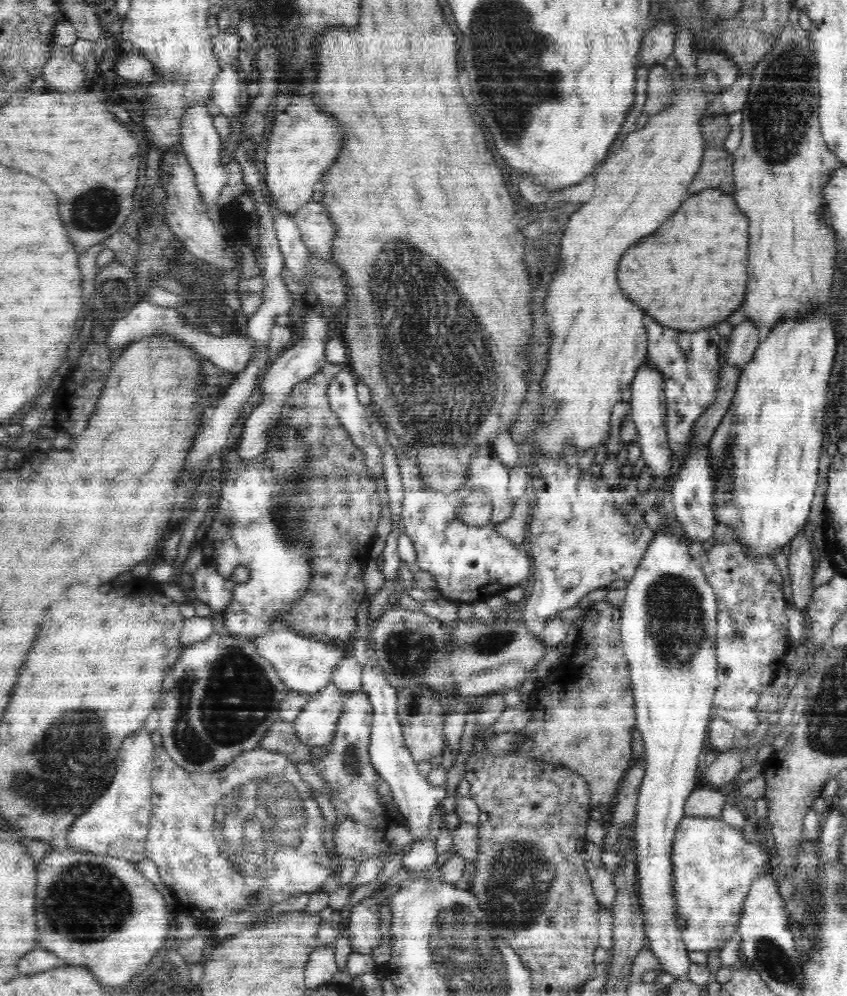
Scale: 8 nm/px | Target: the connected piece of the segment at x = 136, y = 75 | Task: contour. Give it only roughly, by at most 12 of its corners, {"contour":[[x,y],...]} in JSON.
{"contour":[[134,50],[115,60],[116,76],[124,80],[159,82],[155,66]]}

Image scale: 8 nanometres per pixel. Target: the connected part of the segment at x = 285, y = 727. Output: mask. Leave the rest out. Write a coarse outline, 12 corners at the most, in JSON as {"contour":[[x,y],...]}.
{"contour":[[278,720],[259,744],[292,762],[310,762],[310,747],[295,736],[293,724]]}

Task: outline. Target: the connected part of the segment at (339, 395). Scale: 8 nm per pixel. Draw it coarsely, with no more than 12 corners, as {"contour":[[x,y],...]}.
{"contour":[[349,369],[328,384],[328,402],[364,453],[372,483],[384,476],[370,410]]}

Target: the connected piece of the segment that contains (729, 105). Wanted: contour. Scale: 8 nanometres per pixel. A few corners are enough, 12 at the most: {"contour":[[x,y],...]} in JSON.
{"contour":[[740,73],[722,89],[703,114],[741,111],[746,104],[751,75]]}

